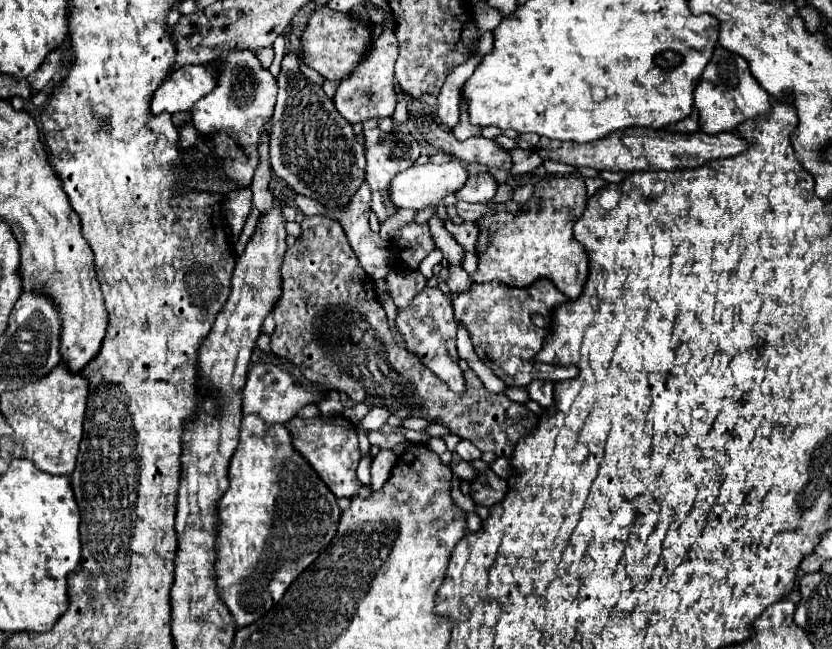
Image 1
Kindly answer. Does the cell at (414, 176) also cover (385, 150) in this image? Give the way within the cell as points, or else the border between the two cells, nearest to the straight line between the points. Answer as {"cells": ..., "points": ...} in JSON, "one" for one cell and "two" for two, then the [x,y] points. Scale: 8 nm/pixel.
{"cells":"two","points":[[397,209],[393,202],[390,202],[385,197],[385,191],[389,188],[395,173],[403,172],[410,168],[410,166],[415,165]]}

